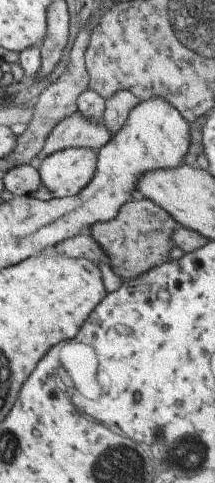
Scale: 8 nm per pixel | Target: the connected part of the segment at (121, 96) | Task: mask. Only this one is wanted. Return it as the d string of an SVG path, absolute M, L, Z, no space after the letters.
M129 90L117 91L117 95L111 95L111 99L105 100L105 115L102 120L111 137L123 129L129 111L139 103L141 100Z

